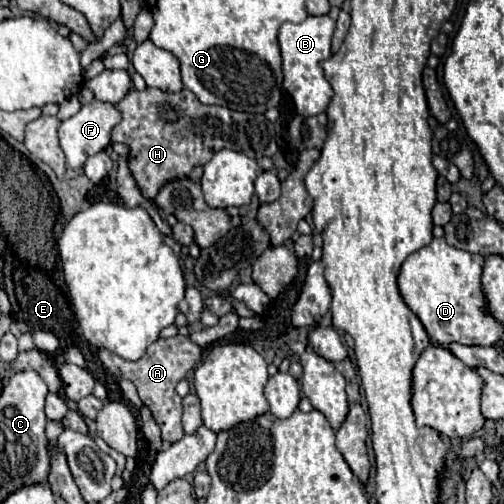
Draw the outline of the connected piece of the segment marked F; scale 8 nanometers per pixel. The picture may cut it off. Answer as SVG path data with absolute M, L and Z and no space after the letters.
M93 100L93 102L85 104L75 116L61 122L59 142L61 142L63 154L67 158L67 166L81 168L89 156L105 150L111 144L111 130L119 122L121 122L121 112L117 112L117 106L109 104L109 102L101 102L101 100Z

